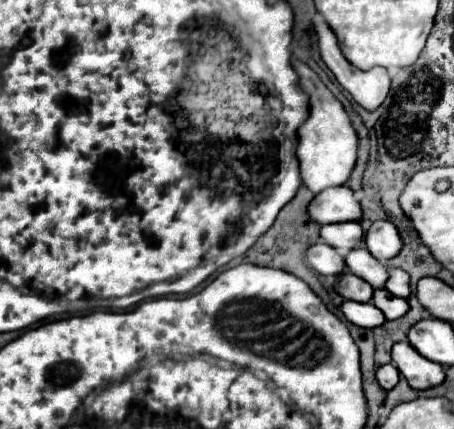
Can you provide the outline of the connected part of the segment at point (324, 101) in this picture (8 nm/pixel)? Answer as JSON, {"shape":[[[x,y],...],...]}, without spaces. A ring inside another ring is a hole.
{"shape":[[[293,59],[293,69],[299,75],[299,87],[309,95],[309,117],[297,129],[299,145],[297,159],[303,183],[311,189],[311,193],[319,193],[327,187],[345,185],[349,179],[355,159],[357,159],[357,133],[351,127],[351,121],[343,109],[343,105],[333,97],[333,93],[323,85],[317,73],[305,63]]]}

